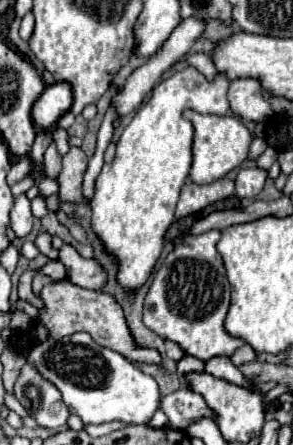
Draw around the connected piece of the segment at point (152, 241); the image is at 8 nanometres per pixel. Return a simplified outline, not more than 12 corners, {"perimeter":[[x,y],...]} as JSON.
{"perimeter":[[225,73],[163,79],[91,199],[119,283],[145,283],[193,161],[187,109],[227,115]]}

